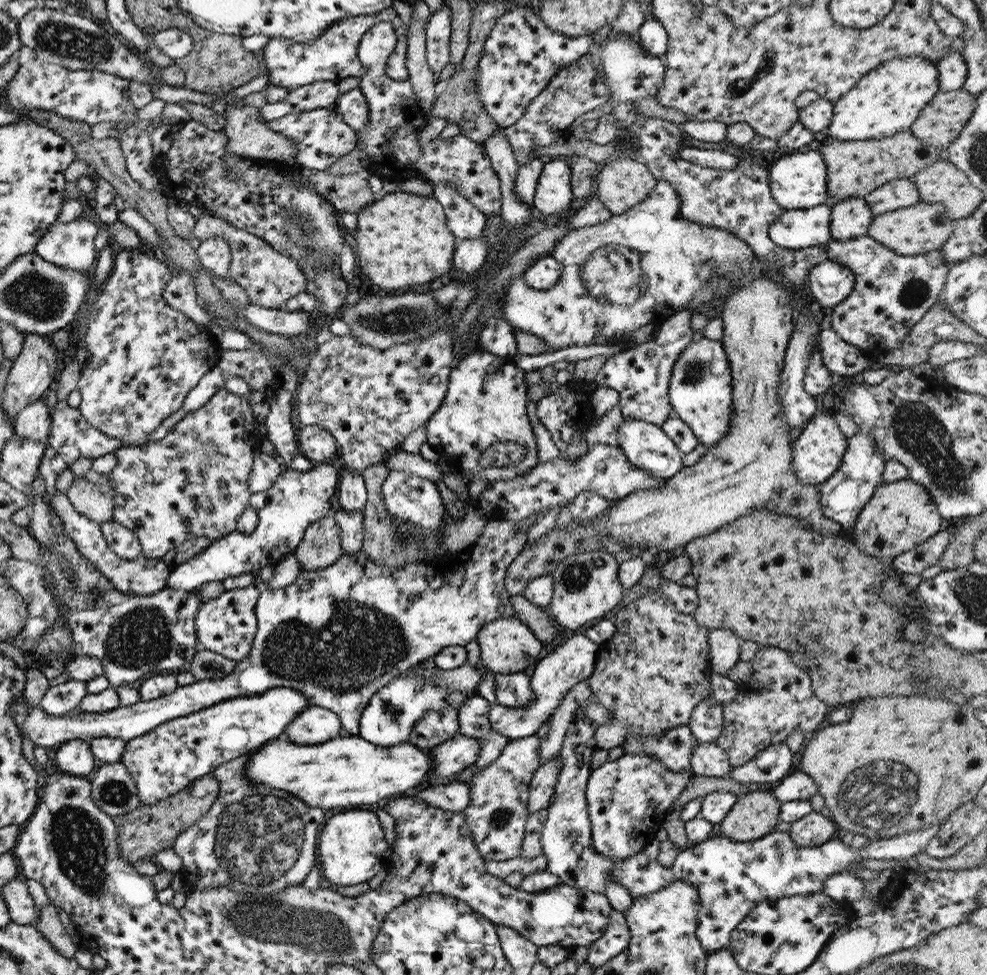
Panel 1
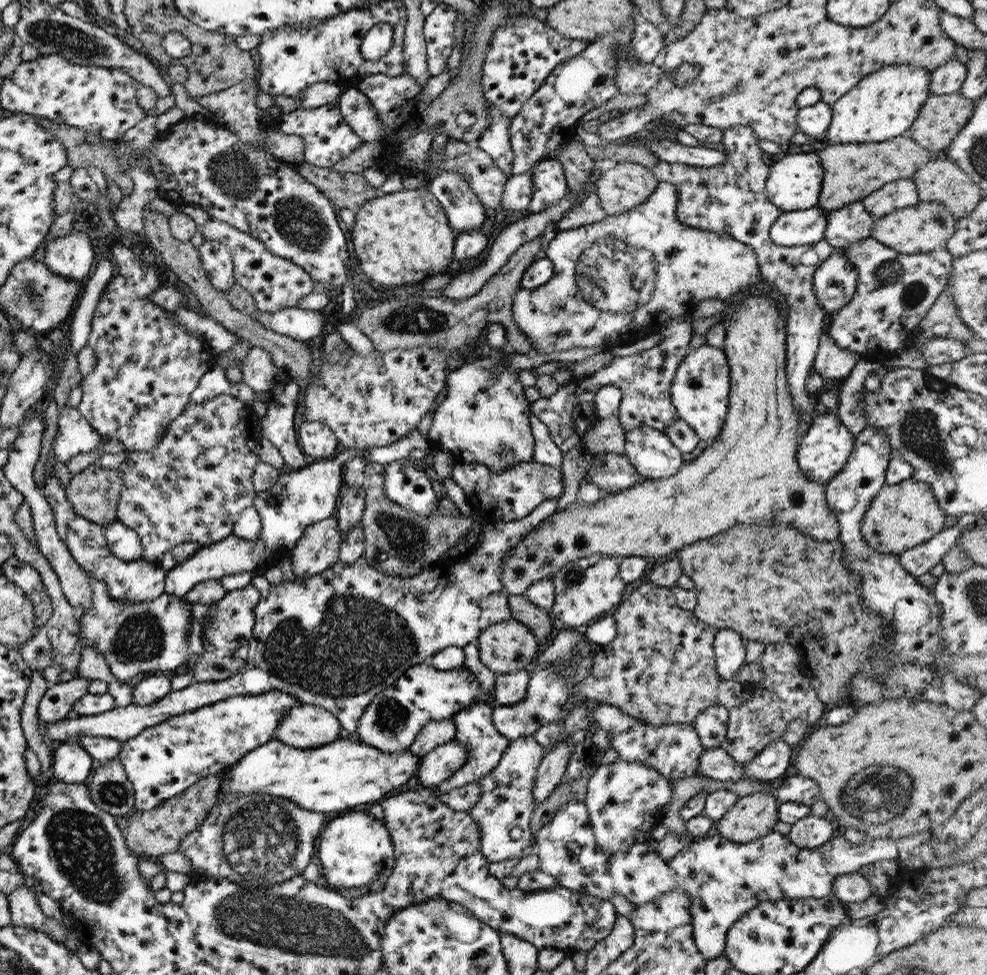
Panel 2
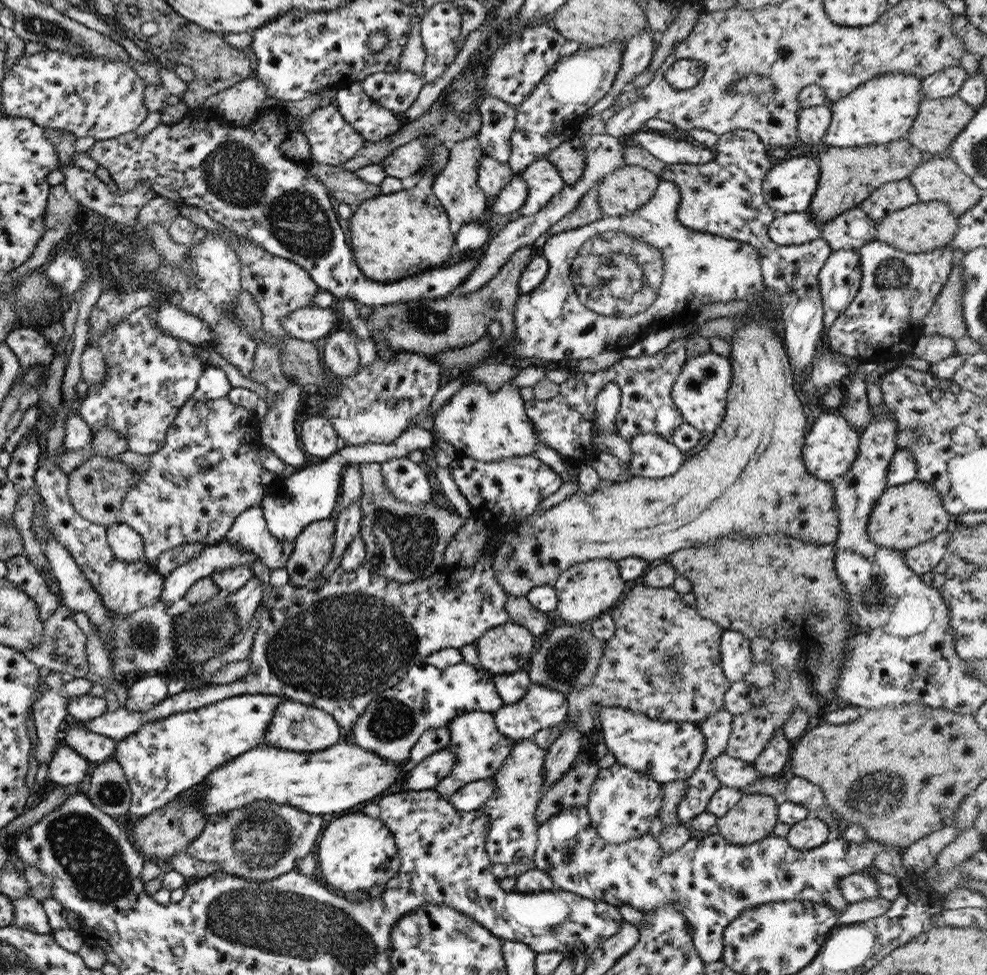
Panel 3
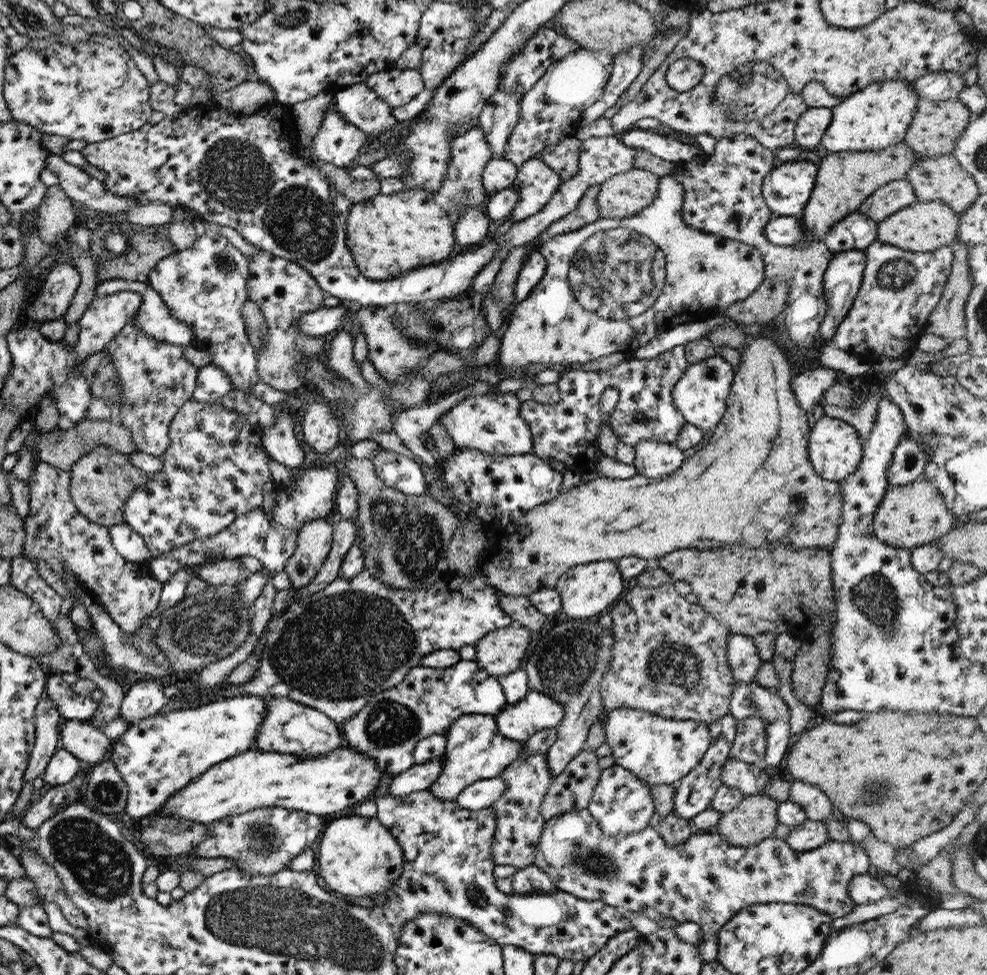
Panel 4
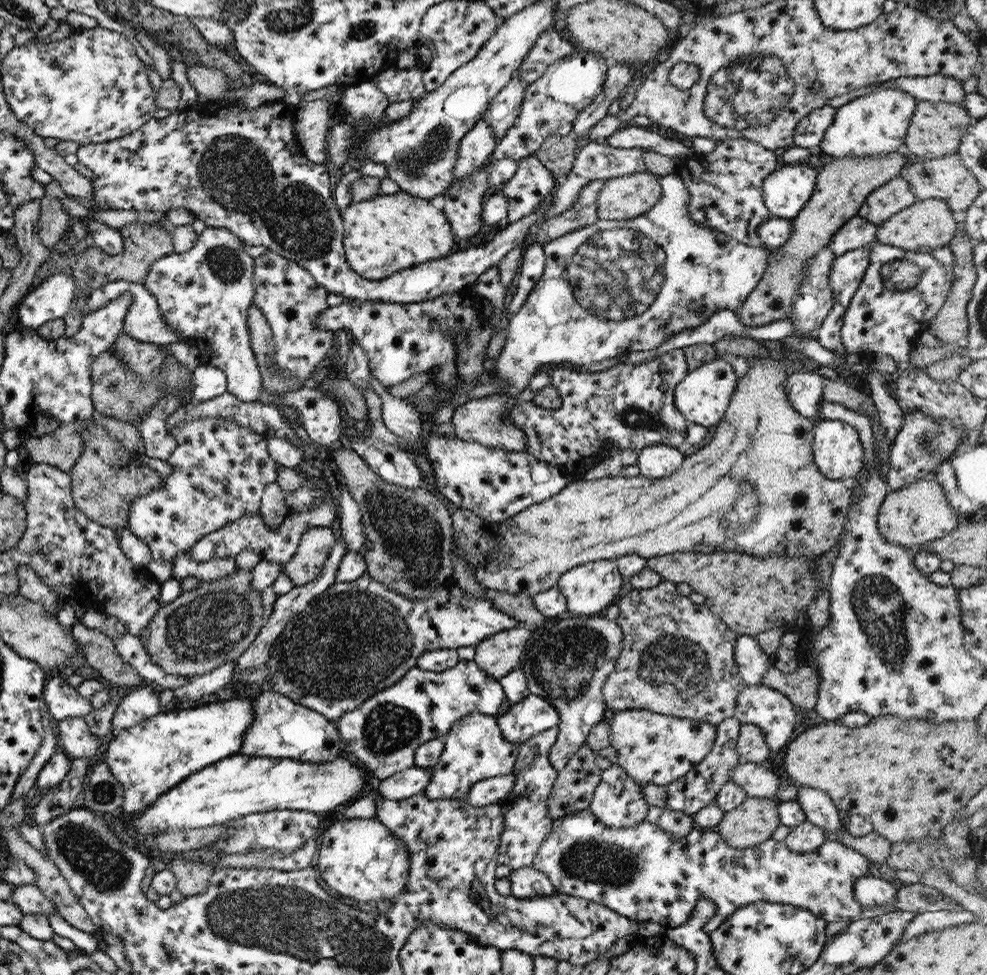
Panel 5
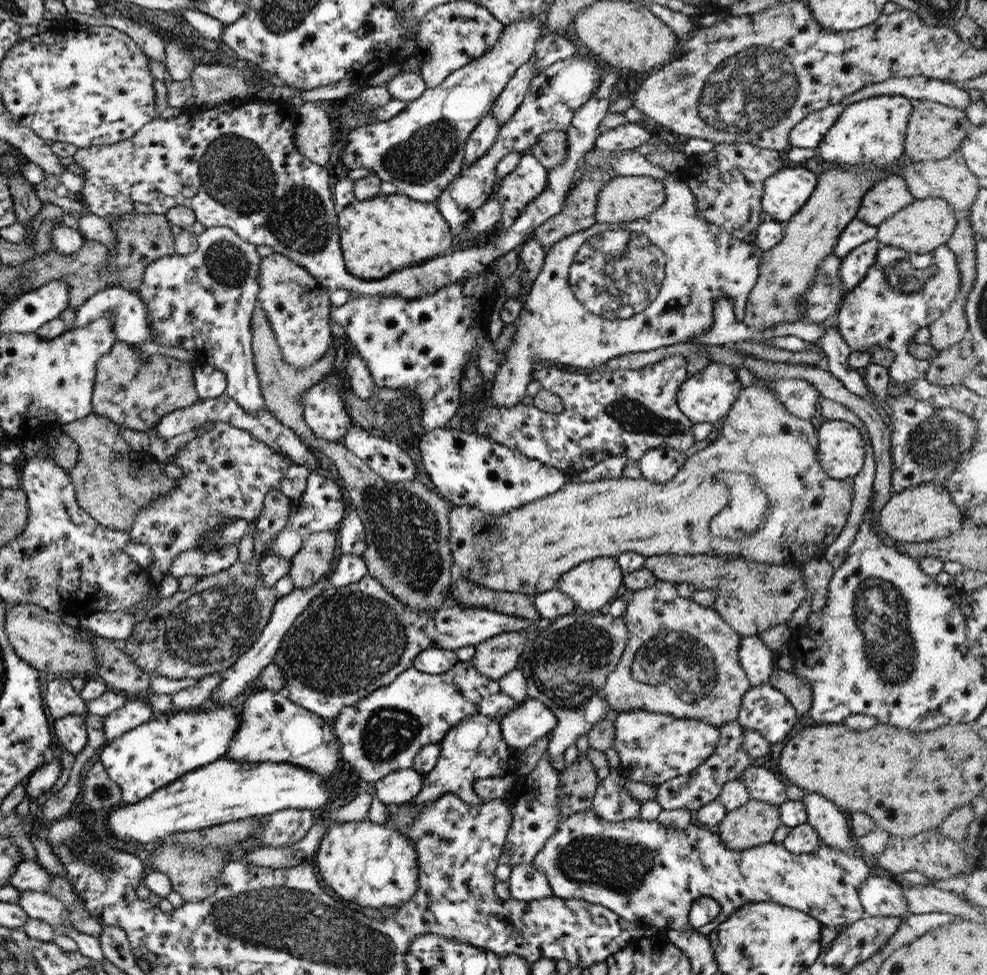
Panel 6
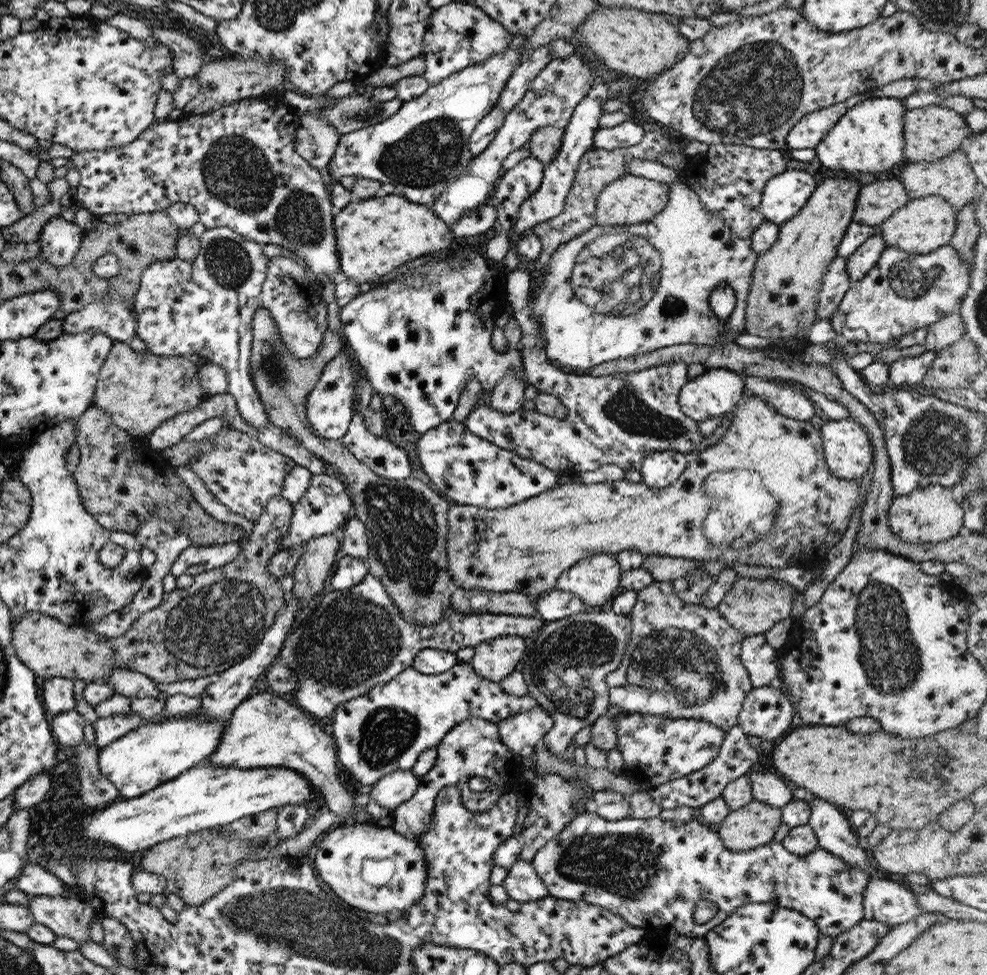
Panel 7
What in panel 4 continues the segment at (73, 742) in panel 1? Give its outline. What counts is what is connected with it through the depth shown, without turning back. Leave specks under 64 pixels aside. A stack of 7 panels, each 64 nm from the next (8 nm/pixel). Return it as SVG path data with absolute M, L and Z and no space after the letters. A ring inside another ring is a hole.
M59 748L51 755L41 779L43 784L47 783L52 788L62 786L79 772L80 767L83 769L86 765L67 750Z

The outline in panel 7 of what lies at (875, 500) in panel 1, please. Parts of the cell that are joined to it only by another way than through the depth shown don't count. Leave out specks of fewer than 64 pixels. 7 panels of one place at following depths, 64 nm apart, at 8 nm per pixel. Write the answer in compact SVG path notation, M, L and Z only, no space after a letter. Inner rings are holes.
M929 486L916 488L892 499L886 511L887 527L895 536L916 545L947 540L963 531L962 509L952 498L949 488Z

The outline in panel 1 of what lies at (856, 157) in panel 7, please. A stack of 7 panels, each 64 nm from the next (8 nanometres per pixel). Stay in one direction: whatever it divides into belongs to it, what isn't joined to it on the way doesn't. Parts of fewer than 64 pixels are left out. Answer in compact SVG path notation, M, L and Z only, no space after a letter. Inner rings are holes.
M915 54L893 57L869 70L833 103L827 134L833 141L877 140L909 130L919 111L937 94L935 63Z

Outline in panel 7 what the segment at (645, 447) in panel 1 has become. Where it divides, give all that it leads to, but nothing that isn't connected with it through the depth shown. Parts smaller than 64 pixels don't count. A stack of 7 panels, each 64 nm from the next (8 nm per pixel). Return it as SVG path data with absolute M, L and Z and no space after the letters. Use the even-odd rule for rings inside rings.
M672 450L651 452L641 461L638 469L641 482L654 490L670 486L685 469L683 453Z

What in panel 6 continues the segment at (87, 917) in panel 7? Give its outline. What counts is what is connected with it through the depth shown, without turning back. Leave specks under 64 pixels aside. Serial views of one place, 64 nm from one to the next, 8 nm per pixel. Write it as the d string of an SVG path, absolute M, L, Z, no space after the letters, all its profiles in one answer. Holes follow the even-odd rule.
M19 891L16 903L21 906L28 918L43 920L51 925L51 928L55 928L55 925L67 925L73 928L71 922L67 920L67 908L45 891Z

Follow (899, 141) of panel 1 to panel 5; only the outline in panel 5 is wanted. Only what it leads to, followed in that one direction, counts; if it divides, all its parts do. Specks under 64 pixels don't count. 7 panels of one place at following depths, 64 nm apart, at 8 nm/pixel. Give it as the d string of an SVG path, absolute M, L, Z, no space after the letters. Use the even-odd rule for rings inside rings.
M889 152L878 156L831 157L829 163L816 171L816 181L811 196L791 221L789 240L766 256L767 265L761 280L745 300L734 310L741 324L747 327L765 325L785 319L791 310L791 301L795 297L803 267L811 255L827 247L833 233L858 213L861 203L871 190L879 188L891 178L899 177L905 166L905 156L899 152Z

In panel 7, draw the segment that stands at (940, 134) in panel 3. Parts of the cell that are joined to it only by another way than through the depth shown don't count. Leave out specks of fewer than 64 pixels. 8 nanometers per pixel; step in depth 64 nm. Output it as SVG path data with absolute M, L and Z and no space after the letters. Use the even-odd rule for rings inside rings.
M925 105L907 109L903 114L904 146L902 156L911 162L931 162L960 149L961 140L971 134L959 113L941 105Z

